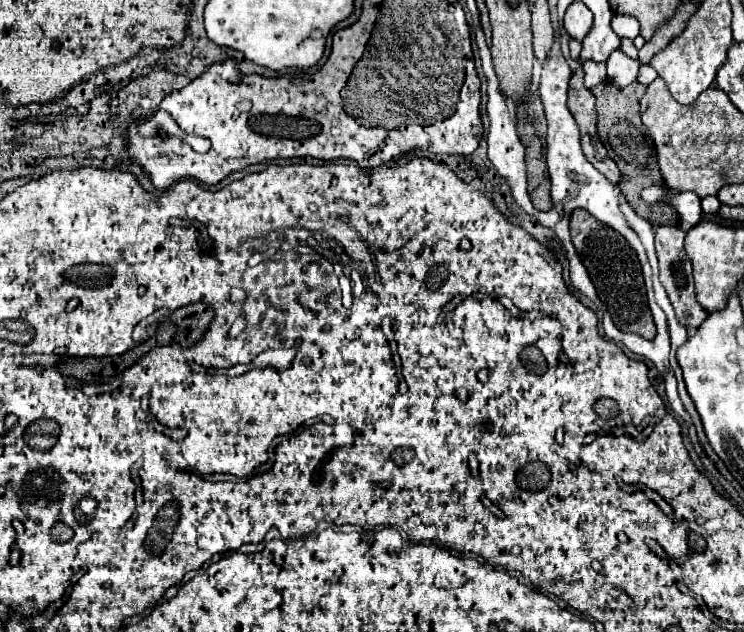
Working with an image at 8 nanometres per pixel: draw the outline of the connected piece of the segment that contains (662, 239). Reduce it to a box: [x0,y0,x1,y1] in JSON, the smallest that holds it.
[656,225,708,331]

